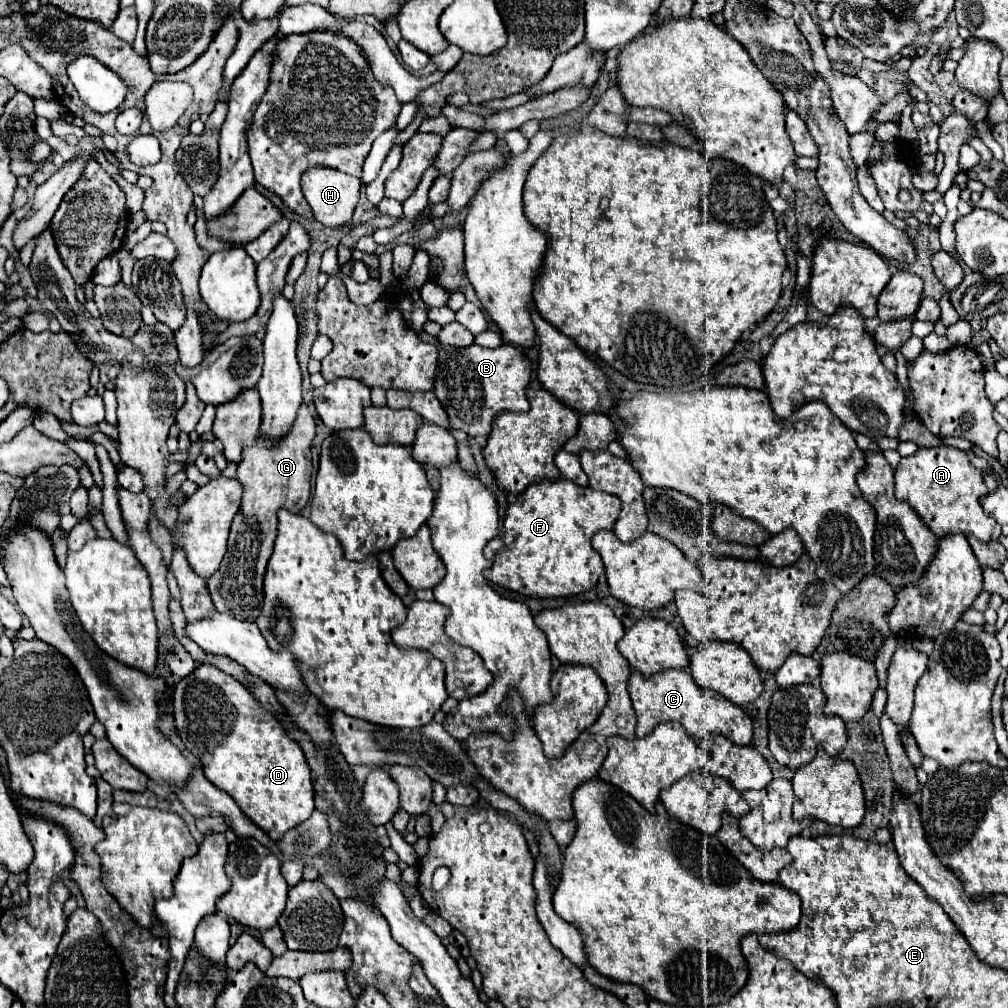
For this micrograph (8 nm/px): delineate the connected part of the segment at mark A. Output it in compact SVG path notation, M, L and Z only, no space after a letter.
M937 446L937 448L919 448L913 456L901 458L897 470L895 470L895 496L899 500L907 500L911 508L921 516L921 520L933 530L935 536L945 536L945 534L975 534L981 542L989 542L991 530L995 526L995 518L985 514L979 498L987 494L987 486L983 482L981 472L969 462L969 456L965 450L953 448L953 446Z

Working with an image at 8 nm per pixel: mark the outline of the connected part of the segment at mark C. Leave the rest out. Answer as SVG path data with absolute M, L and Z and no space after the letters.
M683 668L657 672L649 678L645 678L639 670L633 670L629 676L629 694L631 694L633 710L637 714L635 734L639 738L647 736L653 730L653 726L659 722L677 720L695 740L701 740L707 734L723 734L735 744L751 744L751 736L753 736L751 718L739 706L727 702L727 698L723 698L719 692L705 690L699 684L695 684L691 674Z

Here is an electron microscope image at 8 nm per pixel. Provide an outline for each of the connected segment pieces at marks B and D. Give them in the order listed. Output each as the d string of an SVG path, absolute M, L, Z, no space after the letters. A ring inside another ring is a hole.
M421 332L421 338L439 348L437 378L433 390L449 416L451 428L459 428L469 436L489 436L491 422L499 412L529 410L525 388L531 376L531 362L519 348L513 344L501 344L499 348L483 348L477 344L467 348L447 348L429 334Z
M201 664L195 668L195 674L189 674L175 684L173 706L177 732L185 748L201 762L207 780L213 782L219 790L227 792L239 804L243 814L251 818L261 830L265 830L271 840L281 840L287 830L295 828L299 822L307 820L313 814L313 780L301 746L291 738L287 730L283 730L277 718L255 700L249 688L245 688L241 682L221 672L219 668ZM177 696L183 702L183 706L179 708Z

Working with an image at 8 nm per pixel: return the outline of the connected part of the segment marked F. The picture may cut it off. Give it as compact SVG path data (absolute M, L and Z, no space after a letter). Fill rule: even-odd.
M567 478L543 480L531 484L507 508L503 520L505 532L515 532L513 542L505 546L497 536L484 548L486 558L493 560L485 578L519 594L537 598L573 596L593 588L603 574L603 560L591 546L597 530L611 530L619 514L619 498L615 494L579 486Z

